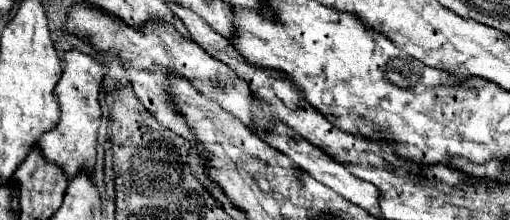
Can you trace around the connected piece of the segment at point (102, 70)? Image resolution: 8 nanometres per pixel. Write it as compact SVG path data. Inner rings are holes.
M77 48L65 52L63 60L63 76L57 82L53 94L59 102L61 118L59 124L47 130L41 140L39 148L47 160L53 160L55 164L61 164L65 168L65 174L73 178L77 172L93 172L95 166L95 154L97 154L97 130L101 124L101 106L99 106L99 92L103 76L107 74L107 64L101 60L91 58L89 54L79 52Z

